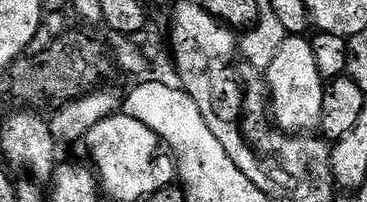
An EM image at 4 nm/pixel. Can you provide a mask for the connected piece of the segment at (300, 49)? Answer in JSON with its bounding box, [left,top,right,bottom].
[267,37,325,133]

